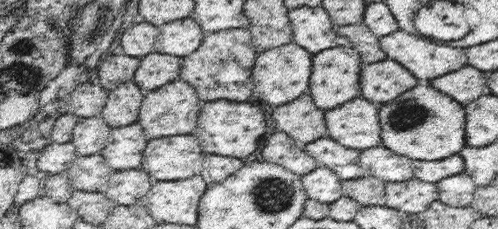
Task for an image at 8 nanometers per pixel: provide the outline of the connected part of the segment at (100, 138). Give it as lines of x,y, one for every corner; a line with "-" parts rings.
103,117
79,118
71,142
80,156
102,154
108,144
111,128

